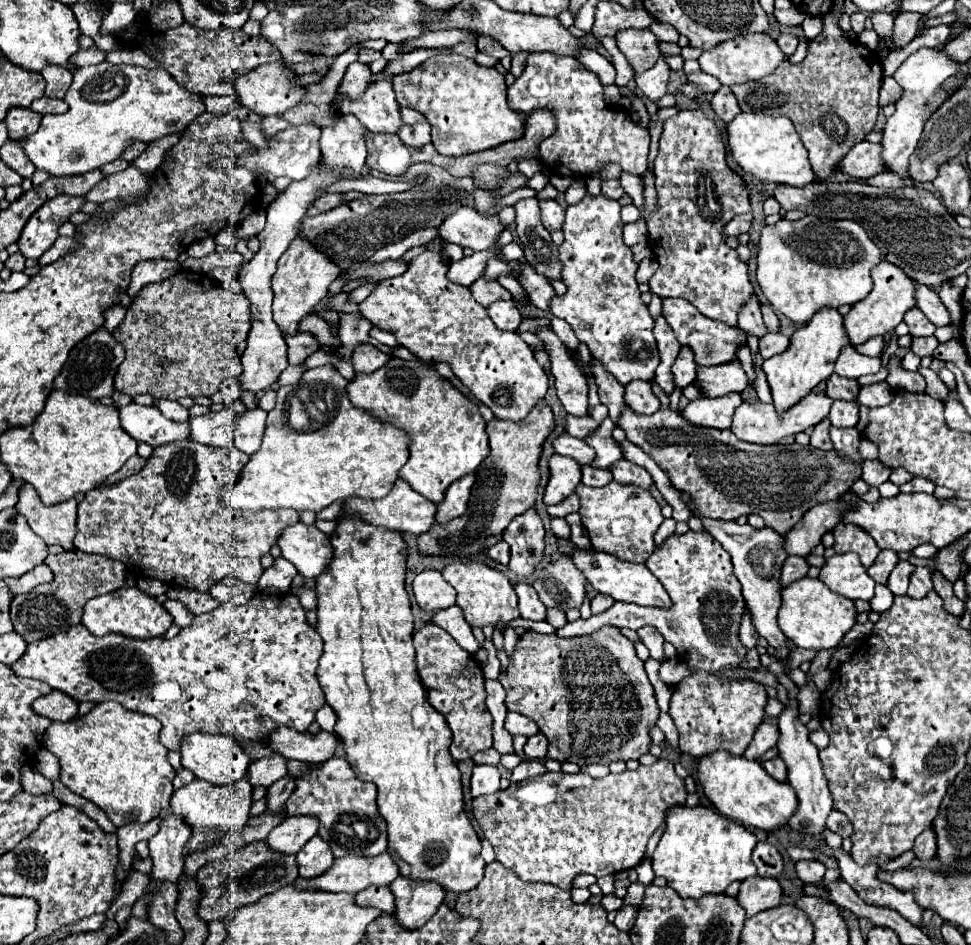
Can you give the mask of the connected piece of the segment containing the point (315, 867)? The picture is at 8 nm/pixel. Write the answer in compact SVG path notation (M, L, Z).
M313 836L299 852L297 852L297 864L299 864L299 876L301 878L317 878L325 870L331 868L335 856L331 854L329 844L321 836Z

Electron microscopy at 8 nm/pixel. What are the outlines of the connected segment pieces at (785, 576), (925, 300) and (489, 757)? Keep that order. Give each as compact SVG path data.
M789 556L785 560L785 566L783 566L783 572L781 572L781 584L783 586L789 586L791 582L807 576L807 570L809 570L809 564L807 560L801 556Z
M919 286L917 292L917 306L921 308L921 312L925 312L925 316L935 324L935 326L949 326L951 324L951 316L947 312L947 308L943 306L943 302L939 300L939 296L927 288L927 286Z
M489 748L489 750L477 752L473 756L473 762L475 764L493 764L493 766L499 766L499 758L501 758L501 754L495 748Z

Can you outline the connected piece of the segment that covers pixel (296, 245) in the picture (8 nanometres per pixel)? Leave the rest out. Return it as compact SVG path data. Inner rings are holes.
M297 236L289 244L285 254L279 258L279 266L273 276L273 292L275 292L273 320L277 322L279 330L283 334L297 334L297 326L299 326L301 318L311 314L313 306L319 304L323 300L323 296L327 296L329 284L339 274L341 274L341 270L337 268L335 262L327 260L327 256L323 256L323 252L319 252L315 246L311 246L309 240L303 240L301 236Z

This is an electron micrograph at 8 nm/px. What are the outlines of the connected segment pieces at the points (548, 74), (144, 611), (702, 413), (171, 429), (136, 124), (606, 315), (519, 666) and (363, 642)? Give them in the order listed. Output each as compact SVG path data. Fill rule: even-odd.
M529 54L525 62L523 74L509 86L509 106L523 114L531 114L535 108L547 108L557 118L557 130L553 136L543 140L541 144L541 162L551 170L551 174L581 178L591 172L599 170L599 164L619 162L625 172L643 176L647 168L647 154L649 154L649 130L639 128L629 112L617 110L603 100L603 86L599 78L589 72L579 60L575 58L561 58L561 56L547 56L547 54Z
M123 586L111 594L103 594L103 596L89 600L81 622L95 636L117 632L117 634L131 636L131 638L157 638L167 632L167 628L173 624L173 618L153 596L141 592L135 586Z
M727 394L723 398L697 398L687 404L683 416L697 426L731 428L735 408L741 404L741 394Z
M131 402L119 408L119 416L123 430L131 438L135 438L137 442L145 442L153 448L167 442L187 440L191 434L187 422L167 420L155 406L139 406Z
M109 62L77 68L73 72L73 84L63 100L69 104L67 114L43 116L39 130L19 142L35 168L49 172L51 176L73 176L97 170L103 164L117 160L121 152L133 142L153 142L167 134L179 134L191 124L191 120L195 120L195 116L205 112L203 98L195 92L183 90L183 86L177 84L177 80L163 68L143 68Z
M589 196L565 212L563 222L563 244L559 246L559 260L563 262L563 282L567 286L567 294L555 296L551 300L551 314L563 318L571 324L575 336L585 342L591 354L603 362L603 366L617 378L619 384L629 384L631 380L653 380L655 368L659 366L659 350L653 336L653 318L647 306L641 300L639 286L635 282L637 264L633 262L631 248L623 242L623 222L619 216L619 202L607 200L605 196Z
M603 626L601 630L577 636L559 638L557 634L539 634L527 630L515 644L509 656L509 666L499 672L497 678L507 696L505 706L509 712L519 712L537 722L539 730L549 740L547 758L559 762L575 762L579 766L611 764L613 760L637 760L649 752L649 726L659 716L659 706L653 696L653 686L645 674L643 662L635 654L635 646L615 626Z
M337 520L337 528L331 534L331 546L333 546L333 558L329 562L329 568L315 578L315 592L317 592L317 632L325 642L323 656L319 658L319 668L317 668L317 680L325 692L327 704L335 710L337 714L337 724L335 724L335 734L341 738L341 744L345 748L345 760L351 764L353 772L359 776L363 782L373 782L377 786L377 806L381 816L387 822L387 832L389 832L389 848L387 852L395 858L401 876L405 878L417 878L417 880L435 880L439 882L447 892L469 892L473 890L481 880L483 880L483 868L485 860L481 858L481 840L477 838L477 832L473 830L467 814L465 814L465 804L463 804L463 788L461 788L461 772L455 764L455 760L449 754L451 746L451 730L445 722L445 718L433 710L427 704L427 690L423 688L417 668L415 668L415 648L413 648L413 614L411 614L411 602L409 594L405 590L405 574L407 574L407 544L403 542L401 532L391 532L387 528L375 528L373 524L363 524L361 520Z

